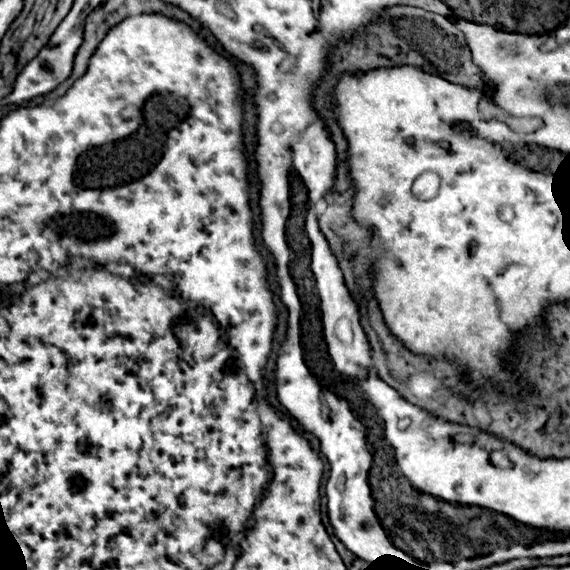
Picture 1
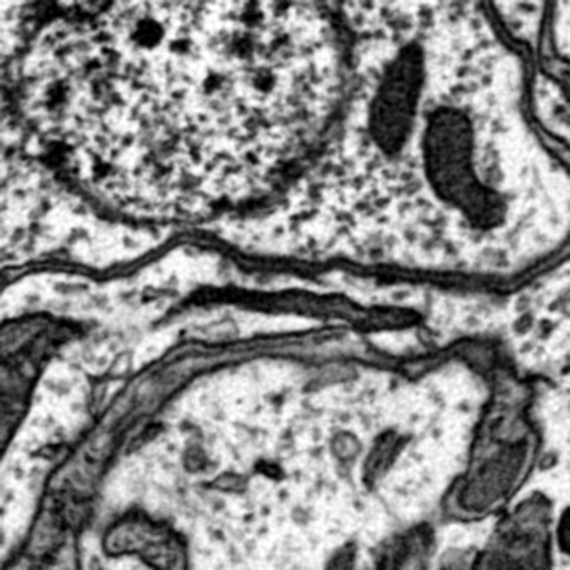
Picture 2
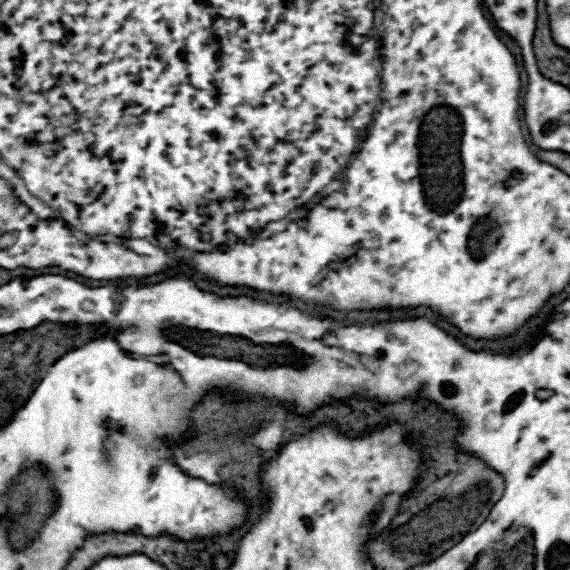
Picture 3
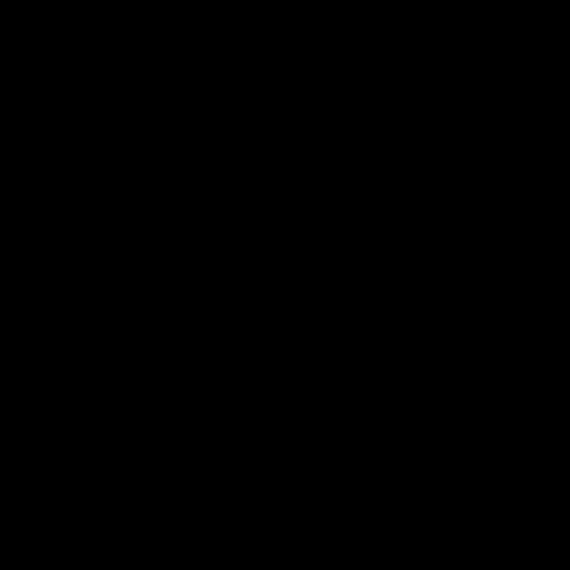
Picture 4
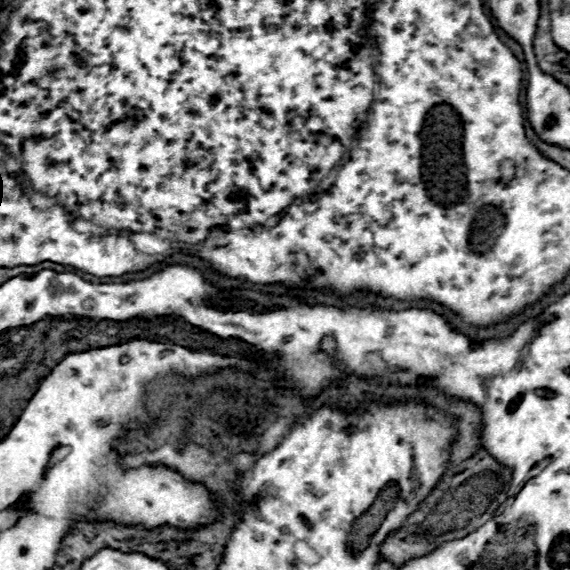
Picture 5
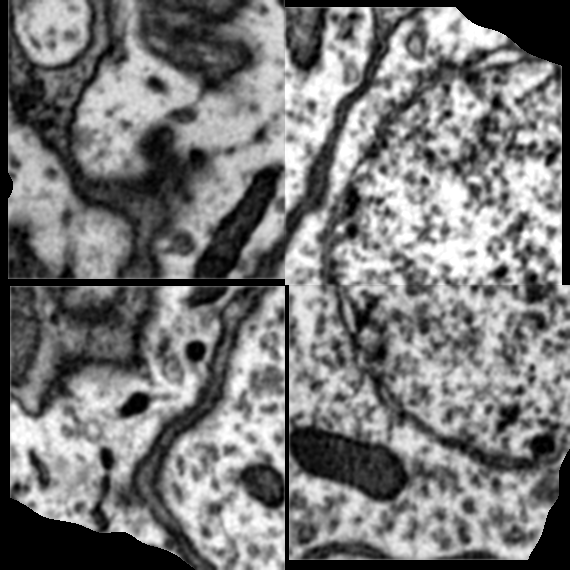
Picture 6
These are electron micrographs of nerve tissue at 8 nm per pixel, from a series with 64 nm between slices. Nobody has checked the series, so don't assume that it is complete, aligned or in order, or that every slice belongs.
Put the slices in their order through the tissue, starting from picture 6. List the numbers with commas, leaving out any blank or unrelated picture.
6, 3, 5, 1, 2

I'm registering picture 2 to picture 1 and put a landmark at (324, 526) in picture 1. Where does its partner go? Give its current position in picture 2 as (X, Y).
(42, 261)

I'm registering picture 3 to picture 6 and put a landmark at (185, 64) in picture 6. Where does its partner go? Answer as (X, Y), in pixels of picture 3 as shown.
(122, 460)

